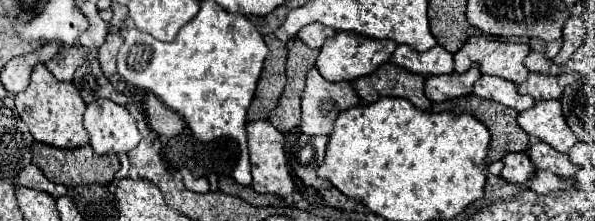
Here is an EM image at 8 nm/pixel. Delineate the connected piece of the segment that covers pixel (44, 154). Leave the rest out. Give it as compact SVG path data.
M33 143L33 165L37 165L47 179L53 183L61 183L65 187L77 187L77 185L107 185L115 179L115 173L119 171L119 159L115 153L107 155L95 155L91 145L85 145L81 149L57 149L45 143Z

